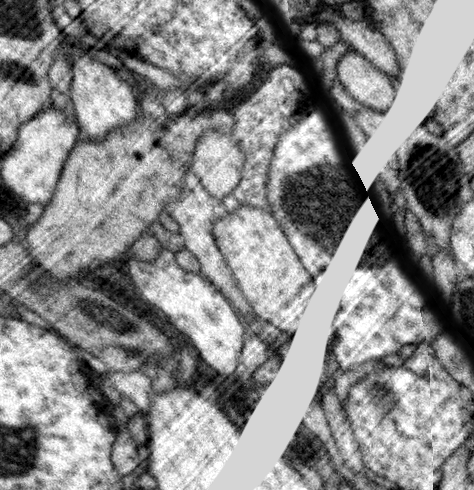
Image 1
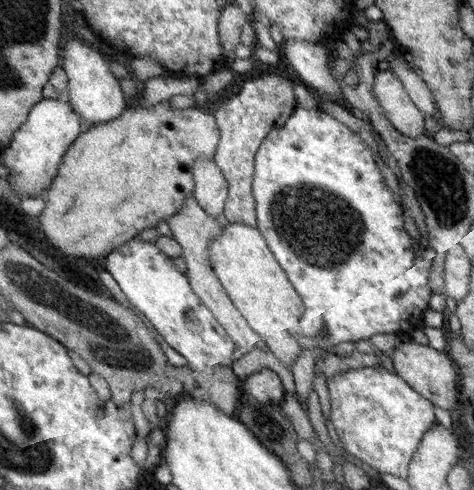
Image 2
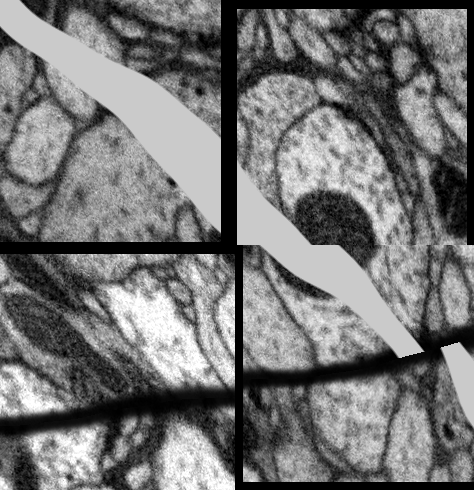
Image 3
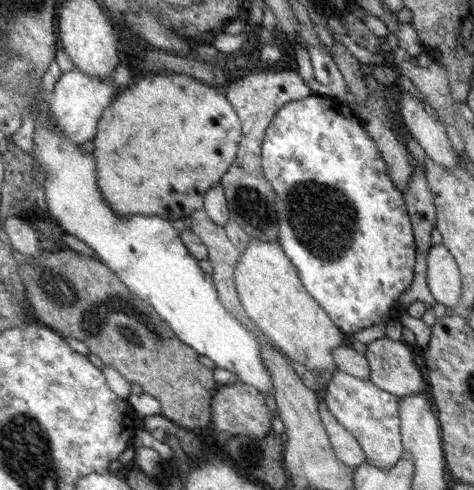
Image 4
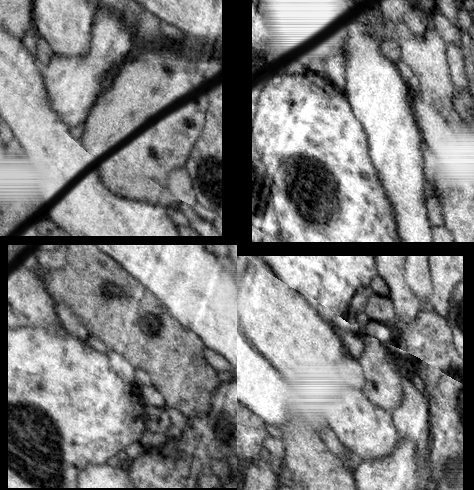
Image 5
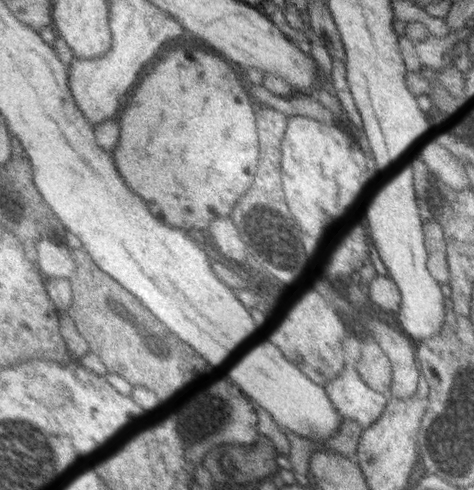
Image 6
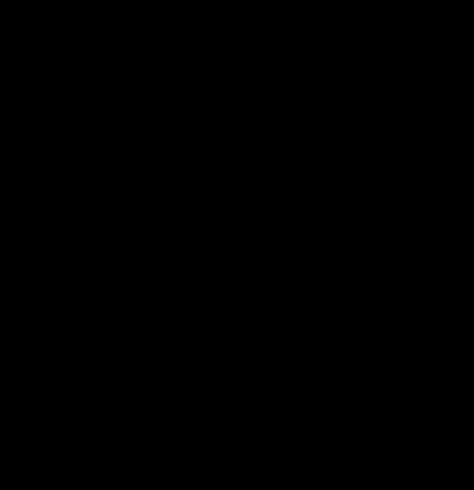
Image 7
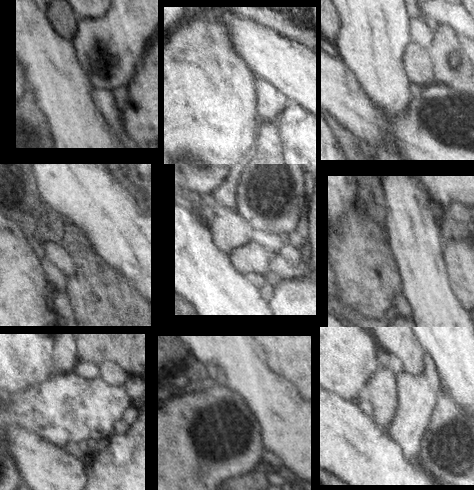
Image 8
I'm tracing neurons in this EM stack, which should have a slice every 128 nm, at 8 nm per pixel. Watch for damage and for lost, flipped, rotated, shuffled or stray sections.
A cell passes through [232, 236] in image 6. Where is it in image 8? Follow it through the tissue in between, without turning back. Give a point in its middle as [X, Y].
[230, 231]

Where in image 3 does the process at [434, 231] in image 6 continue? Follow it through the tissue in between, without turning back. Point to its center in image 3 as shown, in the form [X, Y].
[454, 293]

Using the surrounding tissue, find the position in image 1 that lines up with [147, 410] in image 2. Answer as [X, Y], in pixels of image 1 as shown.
[133, 415]

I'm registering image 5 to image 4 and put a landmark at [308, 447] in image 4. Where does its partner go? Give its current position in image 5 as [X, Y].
[302, 458]

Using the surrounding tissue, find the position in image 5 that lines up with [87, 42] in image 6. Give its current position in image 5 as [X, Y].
[64, 31]

